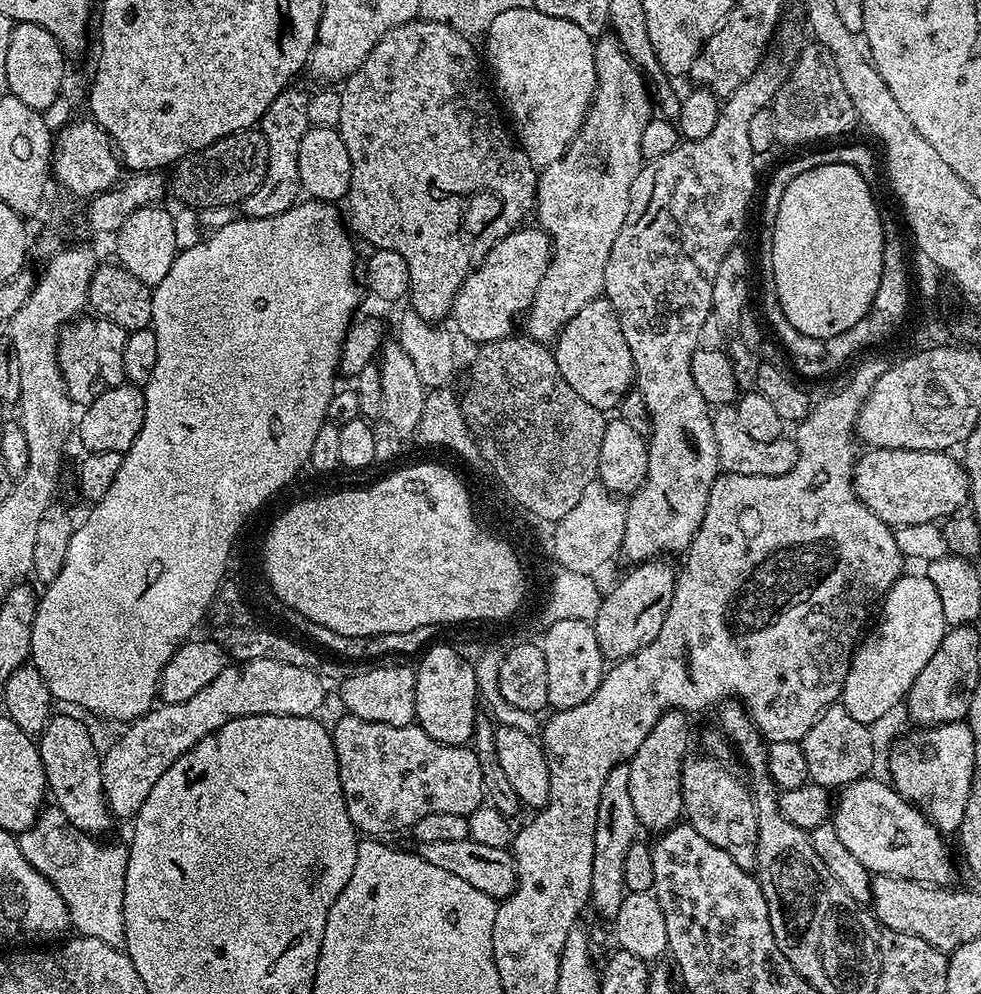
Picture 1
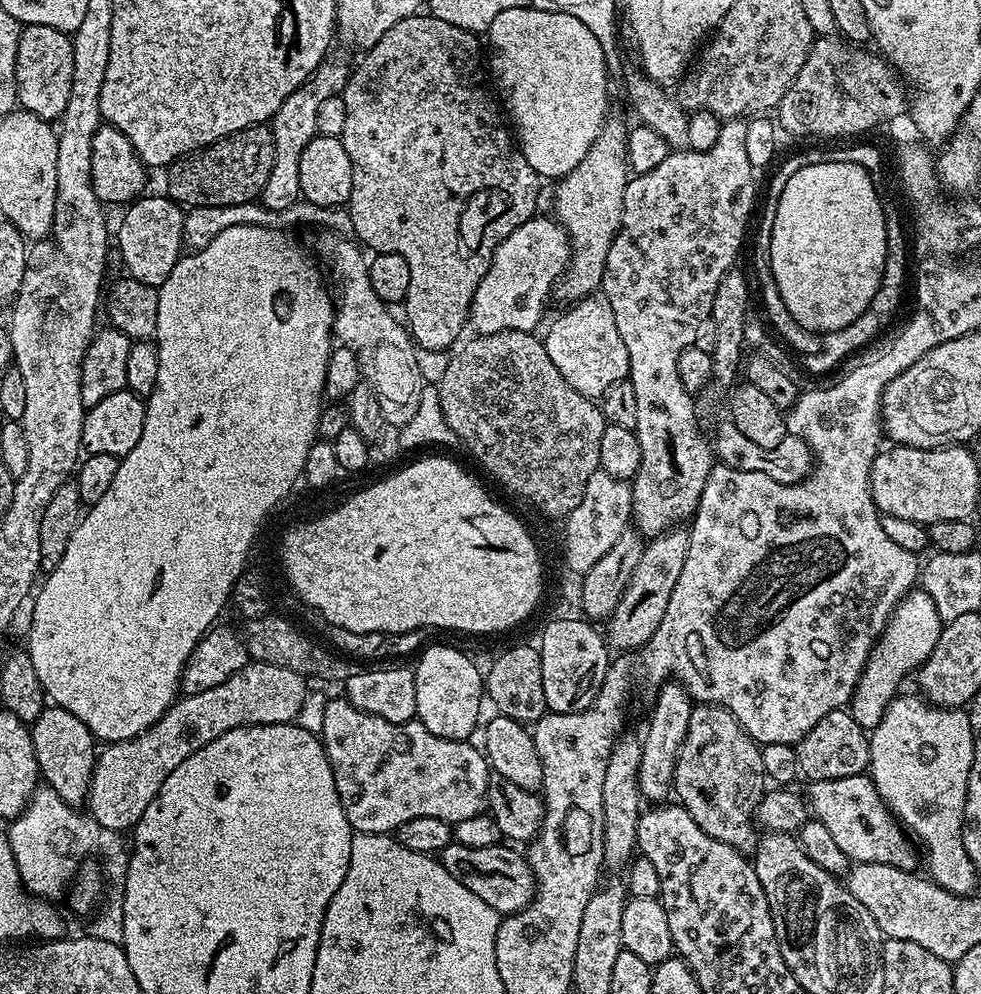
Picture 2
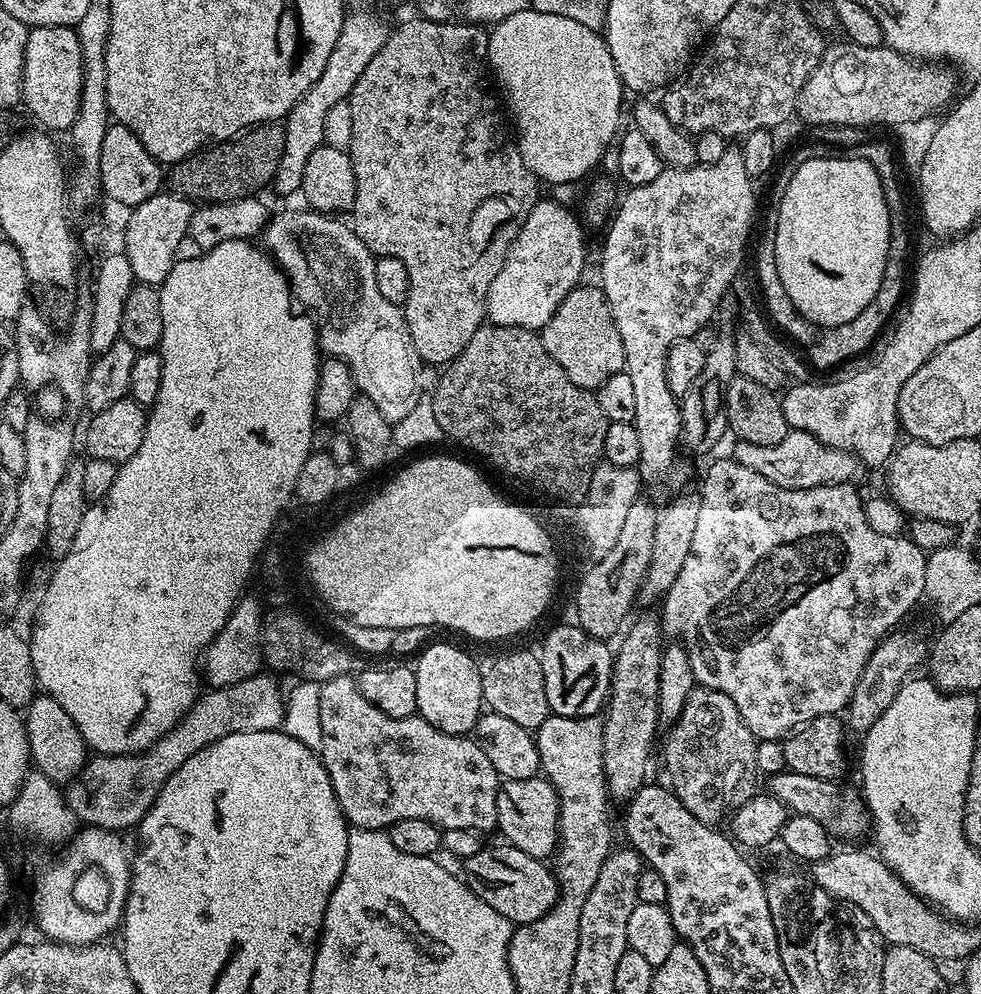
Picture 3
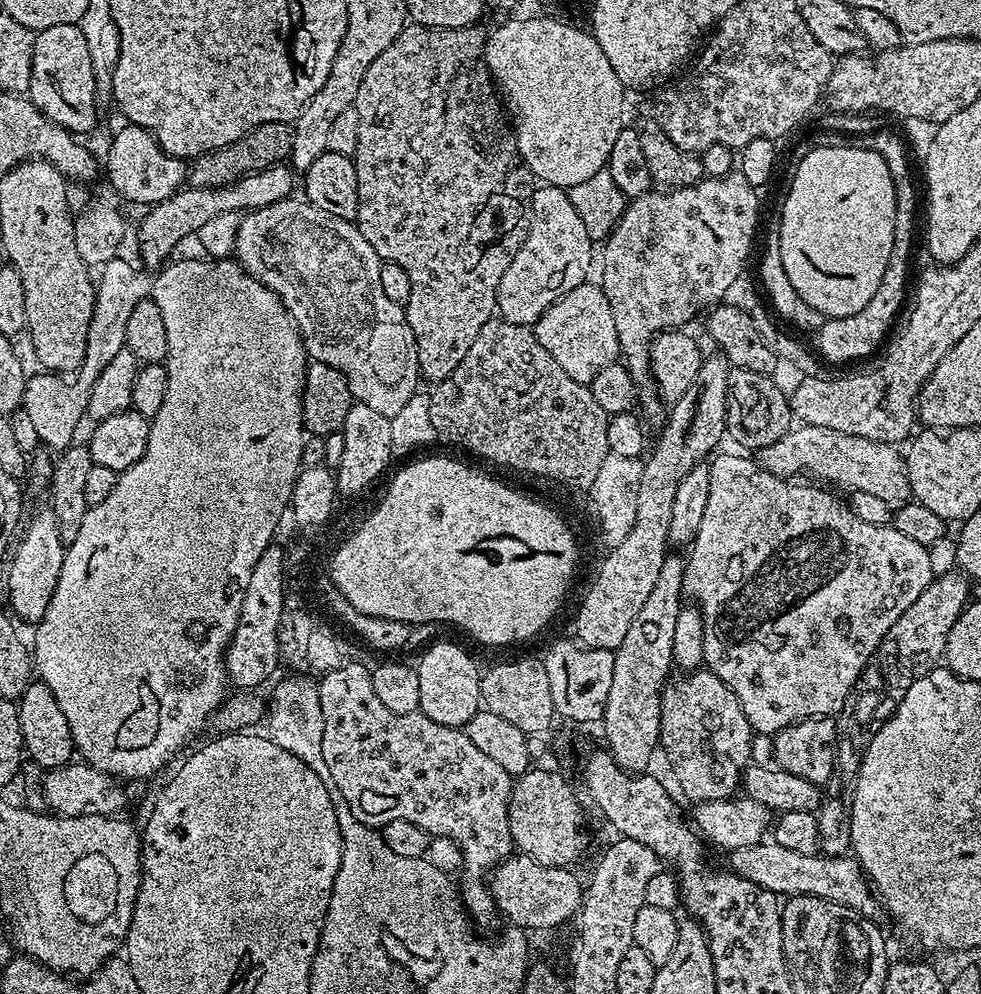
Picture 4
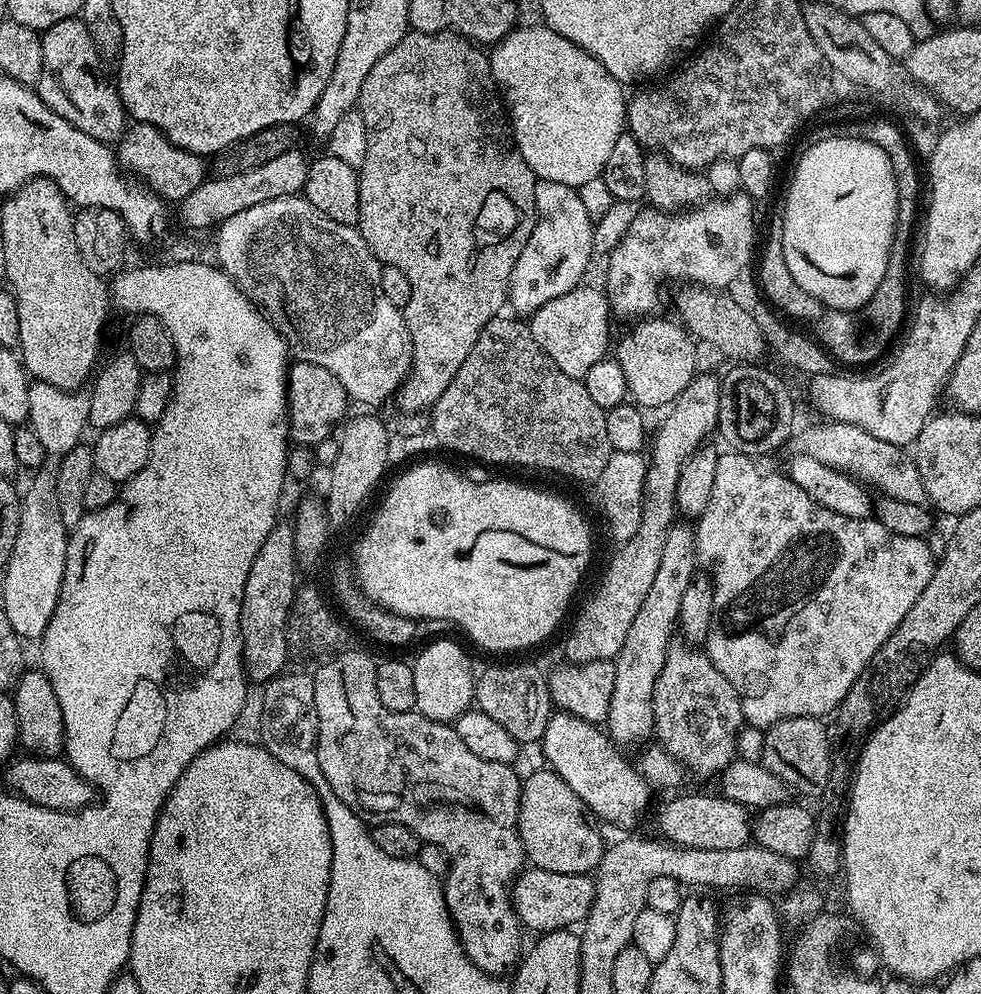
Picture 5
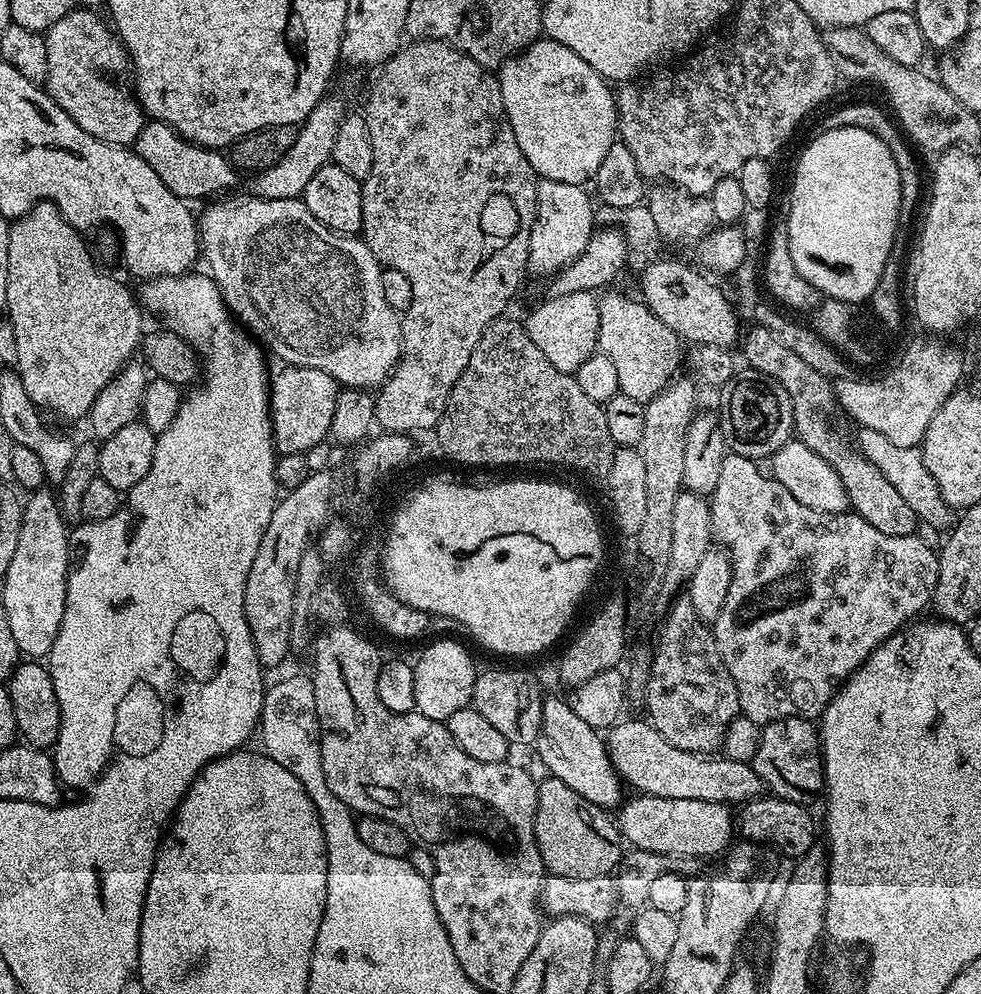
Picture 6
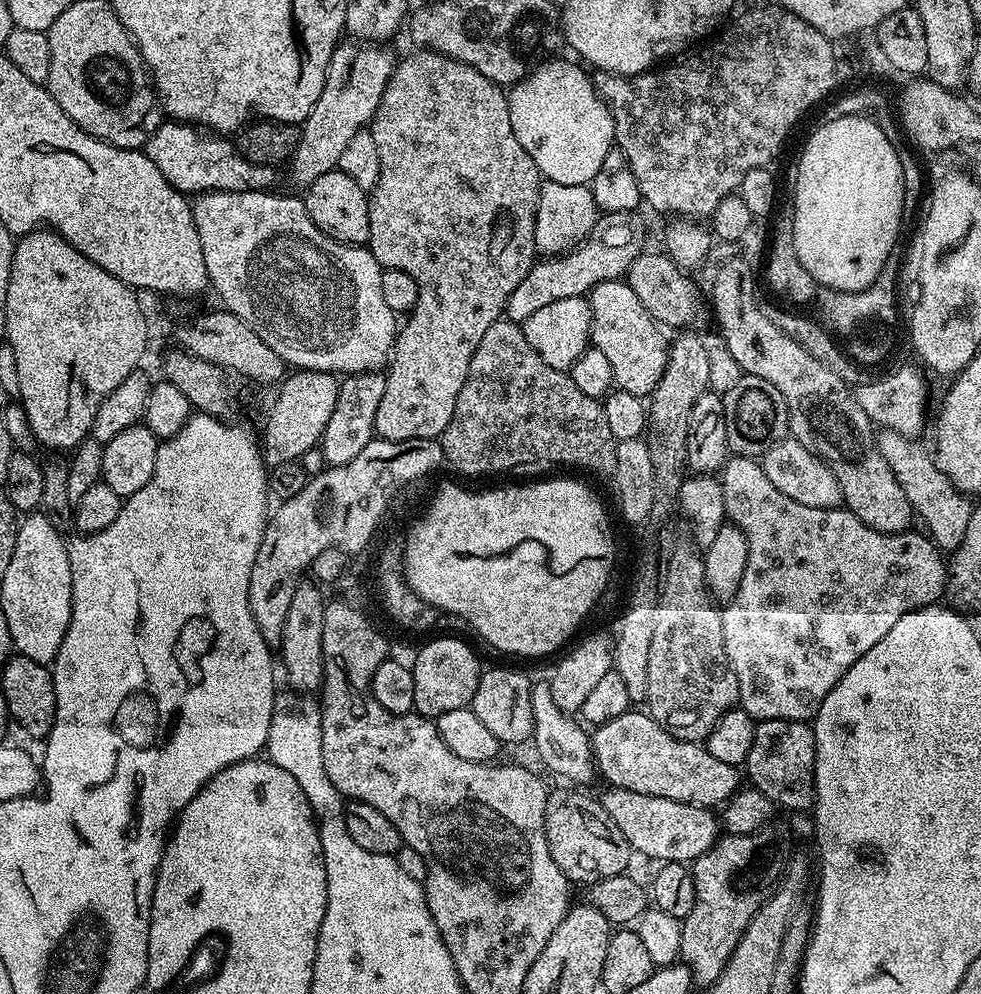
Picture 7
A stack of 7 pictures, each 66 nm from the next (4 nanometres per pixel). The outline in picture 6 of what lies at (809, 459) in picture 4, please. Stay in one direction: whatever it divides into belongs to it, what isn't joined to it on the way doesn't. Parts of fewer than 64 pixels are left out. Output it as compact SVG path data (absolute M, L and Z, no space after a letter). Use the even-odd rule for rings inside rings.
M860 428L855 433L854 440L863 456L870 462L874 462L878 470L882 470L886 482L890 482L890 486L894 486L894 490L902 494L906 506L914 510L917 521L925 520L941 530L953 527L954 509L948 505L946 498L942 498L942 490L938 490L938 482L930 478L930 470L926 470L924 454L919 447L907 448L901 444L895 444L890 442L890 438L886 438L886 434L878 434L878 430L869 428Z

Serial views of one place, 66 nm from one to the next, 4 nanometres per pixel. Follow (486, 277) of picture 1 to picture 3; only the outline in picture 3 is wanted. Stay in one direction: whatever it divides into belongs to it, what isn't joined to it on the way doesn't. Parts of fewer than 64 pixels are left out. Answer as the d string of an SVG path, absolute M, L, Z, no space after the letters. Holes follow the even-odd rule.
M537 199L530 210L524 227L510 246L508 257L504 259L502 270L490 282L488 291L487 319L498 326L514 326L515 328L531 328L539 330L550 322L550 318L558 310L558 306L570 294L572 288L581 283L580 275L584 272L584 232L576 221L576 216L568 208L563 208L556 200Z

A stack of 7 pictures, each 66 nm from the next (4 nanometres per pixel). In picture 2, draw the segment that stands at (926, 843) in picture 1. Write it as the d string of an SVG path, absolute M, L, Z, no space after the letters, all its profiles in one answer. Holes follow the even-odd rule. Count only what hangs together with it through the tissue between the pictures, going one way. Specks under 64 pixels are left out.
M871 775L813 780L807 786L806 799L811 815L820 820L826 830L830 830L834 843L842 849L842 854L848 856L849 861L857 864L882 862L886 866L898 866L907 872L917 867L917 845L884 805L884 799L878 794Z

